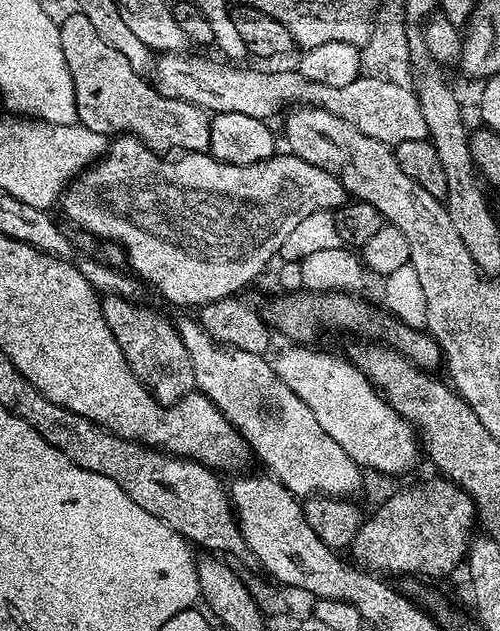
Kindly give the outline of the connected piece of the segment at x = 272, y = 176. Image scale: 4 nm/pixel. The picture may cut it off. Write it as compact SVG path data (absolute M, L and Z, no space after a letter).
M117 135L109 142L107 151L96 160L92 166L81 171L62 192L58 207L64 210L68 219L73 219L80 227L85 227L92 235L101 235L104 239L113 239L124 246L128 254L128 263L137 271L135 274L141 280L145 279L162 298L176 307L193 307L199 309L219 299L233 298L243 289L247 283L252 283L268 267L271 259L275 260L279 253L282 241L286 241L300 221L310 217L310 213L319 211L334 212L337 208L349 202L348 190L330 173L324 169L318 169L316 165L310 165L308 161L302 161L302 157L291 153L277 153L263 163L251 163L250 165L230 165L214 158L211 153L184 153L179 157L165 157L163 154L151 151L135 135Z

